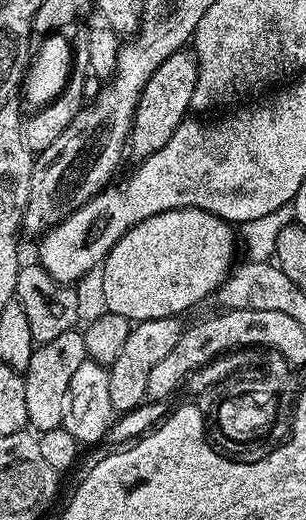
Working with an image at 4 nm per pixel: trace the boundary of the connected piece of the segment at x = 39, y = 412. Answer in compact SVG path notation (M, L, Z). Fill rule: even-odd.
M73 330L50 338L50 342L36 346L32 352L29 366L22 372L26 386L26 414L28 423L37 433L54 430L64 423L62 405L66 399L66 386L70 386L70 377L74 370L88 359L84 333Z

